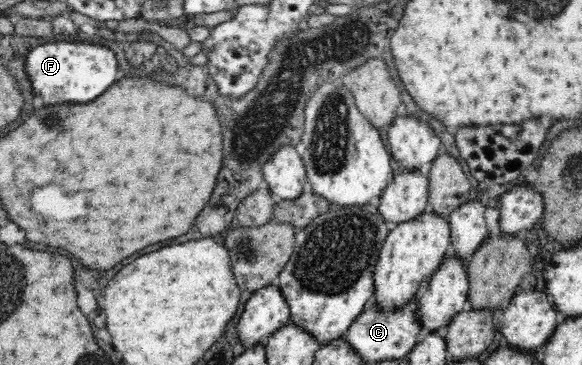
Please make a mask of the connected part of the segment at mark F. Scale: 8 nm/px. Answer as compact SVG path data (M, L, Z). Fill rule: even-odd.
M92 40L89 42L46 42L31 48L26 57L27 72L33 95L43 99L45 105L61 105L61 103L89 103L97 99L97 95L105 93L119 77L119 67L115 54L105 46L99 46Z

